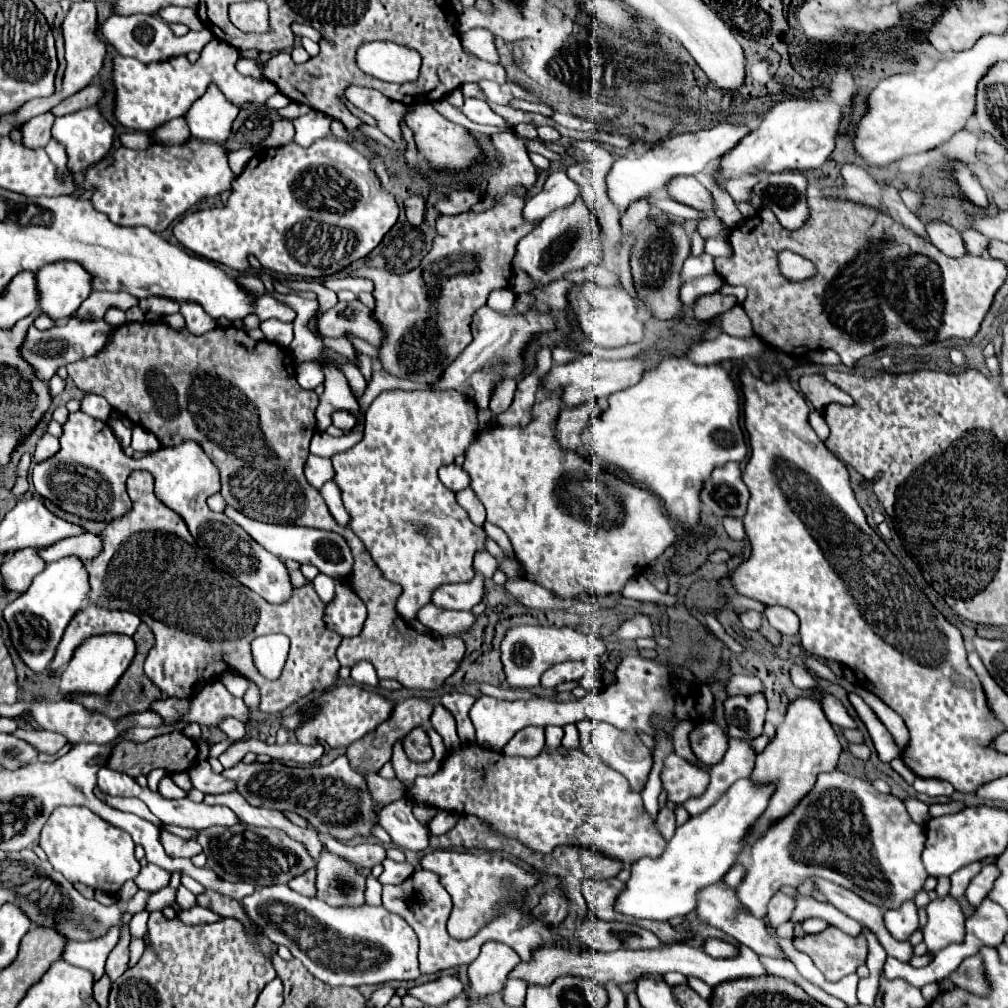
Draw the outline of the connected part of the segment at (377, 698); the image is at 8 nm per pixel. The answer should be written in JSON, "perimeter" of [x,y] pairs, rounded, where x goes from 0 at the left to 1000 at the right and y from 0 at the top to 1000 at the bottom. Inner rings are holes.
{"perimeter":[[[333,681],[329,685],[325,685],[321,690],[317,690],[315,694],[312,694],[308,700],[317,698],[317,706],[312,710],[312,714],[308,714],[306,718],[302,718],[300,722],[294,724],[294,732],[300,738],[313,738],[313,732],[321,734],[327,742],[339,742],[339,740],[347,740],[349,736],[357,734],[359,730],[363,730],[365,726],[369,726],[369,722],[373,722],[373,718],[377,718],[377,714],[381,714],[381,710],[385,710],[385,706],[389,706],[389,698],[387,694],[383,694],[381,690],[363,685],[359,681]]]}

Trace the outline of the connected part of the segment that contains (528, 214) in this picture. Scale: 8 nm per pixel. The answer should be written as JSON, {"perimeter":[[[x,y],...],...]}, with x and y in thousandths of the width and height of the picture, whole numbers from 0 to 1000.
{"perimeter":[[[548,171],[532,194],[520,204],[522,218],[540,218],[548,208],[563,204],[575,192],[575,185],[563,177],[562,171]]]}

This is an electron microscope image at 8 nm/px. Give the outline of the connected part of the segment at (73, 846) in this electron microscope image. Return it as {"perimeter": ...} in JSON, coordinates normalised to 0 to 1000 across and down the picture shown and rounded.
{"perimeter":[[[58,800],[53,804],[42,821],[40,839],[56,865],[69,875],[81,875],[91,883],[117,887],[121,877],[135,871],[139,865],[139,855],[133,851],[133,835],[127,825],[107,817],[83,800]]]}

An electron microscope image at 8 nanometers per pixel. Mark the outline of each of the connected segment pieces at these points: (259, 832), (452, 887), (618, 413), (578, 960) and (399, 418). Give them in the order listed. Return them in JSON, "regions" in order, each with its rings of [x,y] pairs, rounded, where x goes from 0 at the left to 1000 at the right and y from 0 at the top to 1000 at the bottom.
{"regions":[[[[246,817],[208,819],[196,823],[194,835],[202,841],[206,851],[204,859],[224,875],[244,875],[250,879],[284,877],[313,857],[306,845],[302,845],[300,837],[282,829],[282,825],[274,821],[254,821]]],[[[433,843],[418,852],[418,860],[435,867],[437,875],[448,889],[450,903],[444,913],[444,925],[450,931],[468,931],[476,923],[476,917],[482,917],[482,913],[488,913],[488,909],[496,907],[500,893],[506,891],[508,895],[514,895],[520,881],[532,877],[532,869],[520,865],[518,861],[496,849],[496,845],[468,847],[465,844]]],[[[663,355],[647,369],[641,369],[633,381],[609,389],[595,417],[589,417],[577,435],[571,448],[587,450],[597,464],[651,488],[665,514],[683,524],[694,522],[694,480],[704,472],[706,464],[710,460],[736,458],[742,450],[734,425],[734,393],[724,369],[716,363],[688,361],[683,355]]],[[[669,937],[669,938],[655,938],[647,942],[635,942],[635,944],[625,944],[625,942],[611,942],[611,944],[591,944],[591,942],[563,942],[563,940],[538,940],[532,944],[532,952],[528,956],[516,954],[514,960],[508,964],[506,970],[518,970],[524,976],[548,976],[546,972],[552,972],[552,968],[567,966],[567,968],[583,968],[595,972],[595,976],[601,974],[625,974],[631,972],[637,966],[647,966],[647,968],[657,968],[661,964],[675,964],[679,968],[688,968],[698,972],[704,978],[710,978],[718,972],[730,972],[730,970],[742,970],[742,968],[760,968],[758,958],[752,954],[752,948],[742,940],[734,938],[735,945],[732,950],[724,952],[710,952],[702,948],[700,944],[687,940],[683,937]]],[[[383,387],[379,389],[369,401],[367,405],[363,407],[363,425],[361,425],[361,435],[347,446],[339,448],[339,450],[333,450],[329,452],[329,460],[331,460],[331,466],[333,466],[333,472],[331,472],[331,478],[337,482],[339,486],[339,498],[343,502],[343,506],[347,508],[349,512],[349,518],[347,518],[347,524],[349,528],[361,538],[363,546],[369,550],[369,554],[373,556],[375,563],[381,567],[381,571],[393,579],[397,579],[401,583],[401,587],[397,589],[397,593],[393,595],[393,607],[403,613],[403,615],[409,615],[413,613],[413,607],[425,599],[425,595],[429,593],[429,587],[438,581],[438,579],[452,579],[452,577],[464,577],[470,573],[470,562],[468,562],[468,556],[470,556],[470,550],[476,548],[476,546],[482,546],[482,526],[472,522],[466,514],[464,514],[464,508],[452,498],[450,494],[450,488],[444,486],[437,474],[435,474],[435,464],[440,462],[440,460],[448,460],[452,450],[460,450],[464,440],[468,438],[468,435],[472,435],[472,429],[474,429],[474,405],[472,401],[458,389],[454,387],[442,387],[442,389],[429,389],[429,387]]]]}

